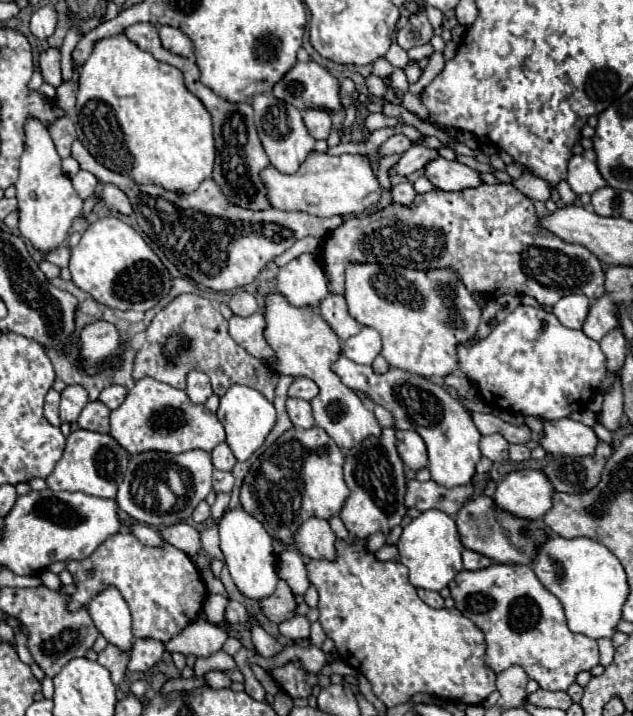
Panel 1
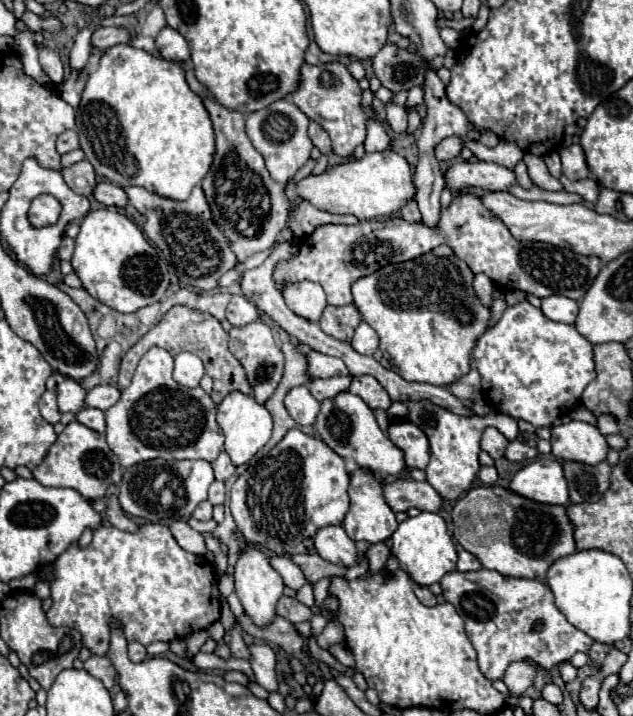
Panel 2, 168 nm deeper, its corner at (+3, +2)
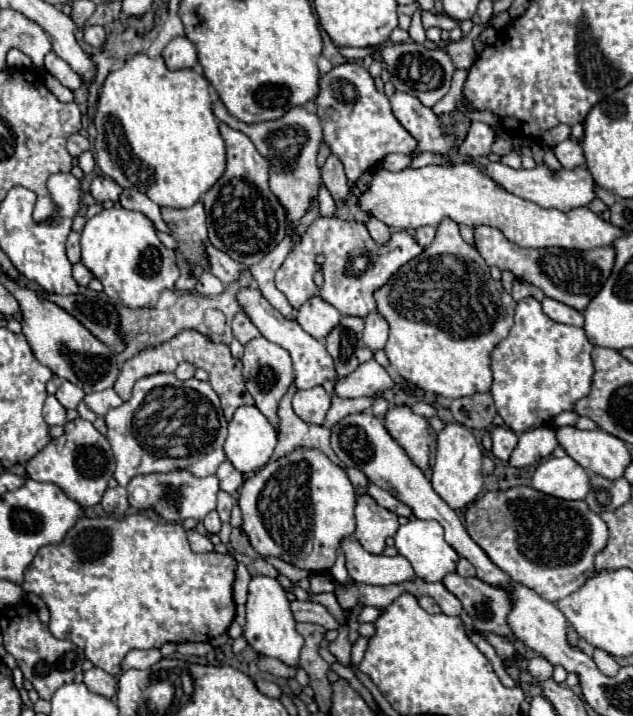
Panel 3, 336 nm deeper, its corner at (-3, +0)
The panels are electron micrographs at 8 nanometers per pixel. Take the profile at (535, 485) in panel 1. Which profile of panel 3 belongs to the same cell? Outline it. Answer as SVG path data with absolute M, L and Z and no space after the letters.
M552 456L536 468L532 488L562 500L584 500L590 492L590 476L574 458Z

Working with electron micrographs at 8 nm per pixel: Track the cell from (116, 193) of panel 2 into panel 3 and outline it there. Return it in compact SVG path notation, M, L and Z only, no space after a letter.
M96 176L92 180L92 186L90 186L90 192L92 196L96 198L96 202L104 202L104 200L118 200L118 196L122 194L122 188L112 180L112 178L106 178L106 176Z

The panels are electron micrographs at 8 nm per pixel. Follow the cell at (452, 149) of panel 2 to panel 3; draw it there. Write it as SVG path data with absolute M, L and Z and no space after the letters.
M472 122L468 136L466 136L464 144L460 146L460 154L472 156L472 158L488 156L492 144L494 144L494 130L492 130L492 126L484 124L484 122Z

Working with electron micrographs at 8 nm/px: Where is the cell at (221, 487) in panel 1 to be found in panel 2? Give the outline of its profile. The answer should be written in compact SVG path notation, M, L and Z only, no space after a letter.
M214 480L208 490L208 502L210 504L224 504L224 482Z

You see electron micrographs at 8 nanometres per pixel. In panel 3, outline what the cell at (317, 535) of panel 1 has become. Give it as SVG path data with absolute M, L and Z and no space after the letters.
M344 538L342 550L346 554L346 568L354 582L372 584L372 586L388 586L412 580L416 574L410 562L404 556L376 556L366 552L358 540Z

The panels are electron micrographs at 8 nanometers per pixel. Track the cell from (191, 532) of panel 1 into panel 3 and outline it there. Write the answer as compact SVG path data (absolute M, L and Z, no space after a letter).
M188 530L188 542L190 542L190 548L192 548L194 552L212 552L212 550L214 550L210 538L198 534L196 530Z

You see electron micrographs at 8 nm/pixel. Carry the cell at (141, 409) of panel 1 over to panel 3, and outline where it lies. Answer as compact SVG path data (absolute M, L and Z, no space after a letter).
M154 374L138 380L132 398L106 414L106 426L108 426L106 436L116 458L114 478L118 480L120 486L128 486L128 482L134 476L152 472L190 470L190 474L194 476L210 476L216 474L216 468L226 460L222 446L226 440L228 422L224 420L220 398L208 382L200 382L196 378L182 382L174 374Z

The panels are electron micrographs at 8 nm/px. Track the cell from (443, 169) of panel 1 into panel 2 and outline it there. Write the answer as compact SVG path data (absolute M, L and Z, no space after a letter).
M458 162L446 170L446 186L450 190L466 190L474 188L478 192L496 192L506 190L510 184L516 182L512 170L490 164L490 162Z

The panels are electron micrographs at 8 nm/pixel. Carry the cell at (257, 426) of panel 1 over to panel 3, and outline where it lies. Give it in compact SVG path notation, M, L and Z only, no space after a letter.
M240 406L228 424L224 454L242 474L266 466L276 448L276 430L256 406Z

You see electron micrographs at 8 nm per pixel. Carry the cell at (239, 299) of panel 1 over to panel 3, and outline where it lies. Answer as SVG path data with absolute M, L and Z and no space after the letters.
M242 310L232 320L232 334L234 334L234 338L240 344L246 344L246 342L250 342L250 340L254 340L254 338L260 336L258 328L248 320L248 316Z

